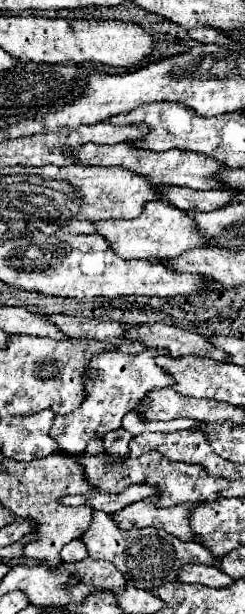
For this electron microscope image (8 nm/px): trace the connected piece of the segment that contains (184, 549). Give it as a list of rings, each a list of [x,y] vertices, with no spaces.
[[[93,510],[93,520],[91,520],[89,530],[83,534],[83,542],[87,546],[89,558],[113,562],[129,584],[133,584],[137,588],[145,588],[145,590],[153,590],[159,584],[175,582],[181,566],[191,564],[191,562],[219,566],[219,558],[215,558],[207,546],[201,546],[195,540],[181,542],[175,536],[171,536],[159,528],[151,528],[151,526],[121,530],[111,520],[111,516],[101,510]]]

